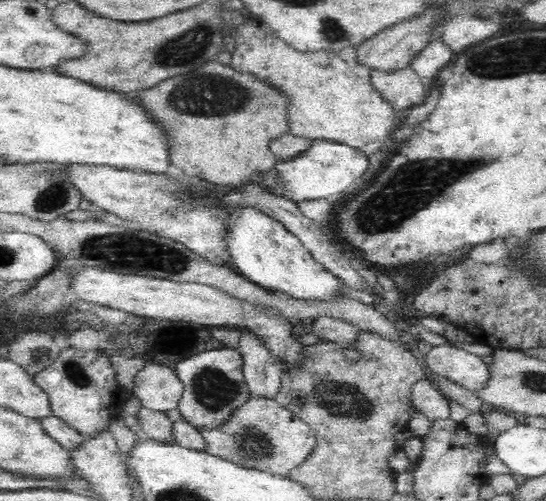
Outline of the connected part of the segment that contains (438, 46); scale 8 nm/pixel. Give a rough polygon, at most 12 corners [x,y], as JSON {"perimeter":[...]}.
{"perimeter":[[432,41],[411,63],[428,96],[436,74],[451,66],[452,47]]}

